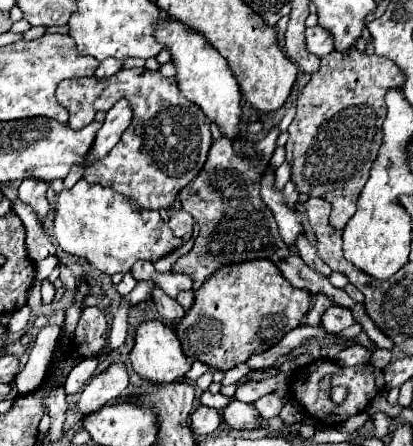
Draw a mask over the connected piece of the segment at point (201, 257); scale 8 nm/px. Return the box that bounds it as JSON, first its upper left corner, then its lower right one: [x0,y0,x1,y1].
[174,125,394,349]

